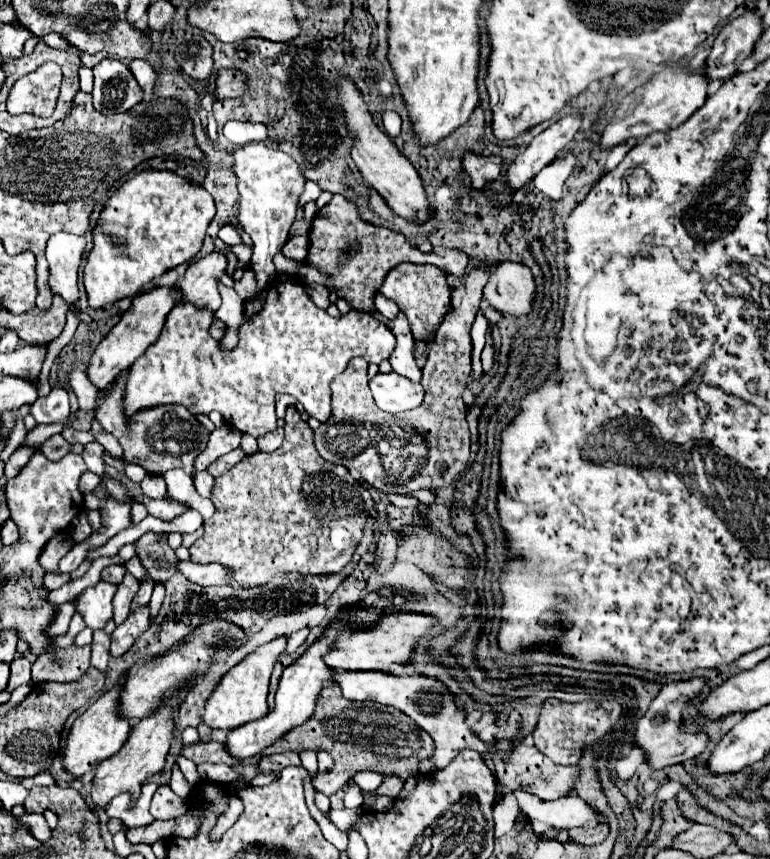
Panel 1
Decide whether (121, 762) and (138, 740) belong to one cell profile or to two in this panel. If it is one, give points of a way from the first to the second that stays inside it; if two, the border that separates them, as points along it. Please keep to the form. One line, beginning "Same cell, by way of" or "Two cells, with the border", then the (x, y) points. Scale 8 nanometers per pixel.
Same cell, by way of (134, 754)

